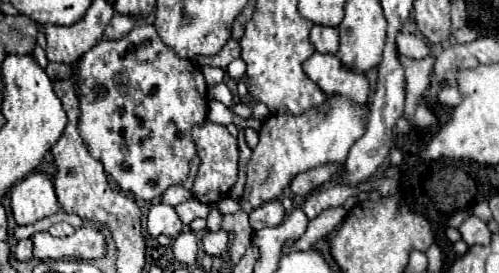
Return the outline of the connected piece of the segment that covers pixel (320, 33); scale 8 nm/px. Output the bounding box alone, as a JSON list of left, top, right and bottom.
[309,25,339,55]

